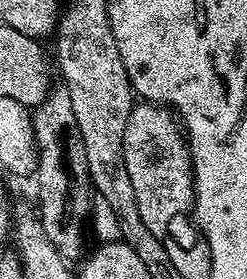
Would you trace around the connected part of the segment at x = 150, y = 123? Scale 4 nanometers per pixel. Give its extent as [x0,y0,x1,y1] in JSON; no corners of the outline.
[124,101,196,239]

